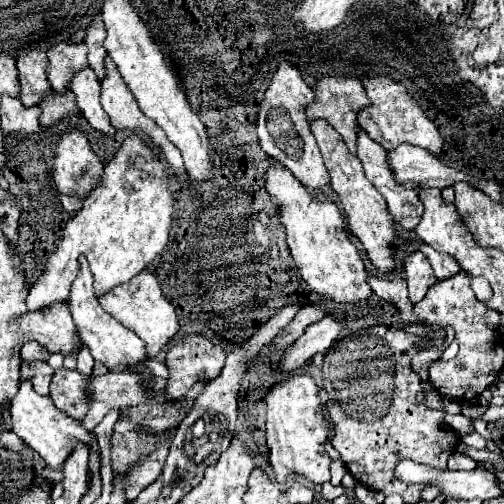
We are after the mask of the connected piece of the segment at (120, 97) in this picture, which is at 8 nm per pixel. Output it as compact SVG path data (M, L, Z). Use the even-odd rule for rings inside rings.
M106 56L104 58L106 60L106 76L104 76L104 80L102 80L102 90L100 90L100 104L102 104L102 108L104 108L104 112L110 116L110 124L114 126L114 128L130 128L130 130L138 130L138 132L146 132L150 138L152 138L152 142L156 144L156 146L160 146L162 148L162 152L164 152L164 156L166 156L166 160L168 160L168 164L180 174L180 178L184 180L184 162L182 162L182 156L180 156L180 150L164 136L164 130L154 122L154 120L148 120L142 112L140 112L140 106L136 104L136 98L132 96L132 92L128 90L128 86L124 84L124 80L122 80L122 76L120 76L120 72L116 70L116 66L114 66L114 62L110 60L110 56Z

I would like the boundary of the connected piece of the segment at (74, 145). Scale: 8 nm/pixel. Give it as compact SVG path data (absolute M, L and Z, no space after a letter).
M70 128L54 146L54 184L68 196L86 198L98 184L104 164L90 150L84 132Z

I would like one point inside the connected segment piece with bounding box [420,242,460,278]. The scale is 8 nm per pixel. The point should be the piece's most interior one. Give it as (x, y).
(444, 265)

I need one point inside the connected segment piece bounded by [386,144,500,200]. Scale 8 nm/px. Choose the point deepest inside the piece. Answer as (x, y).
(412, 166)

